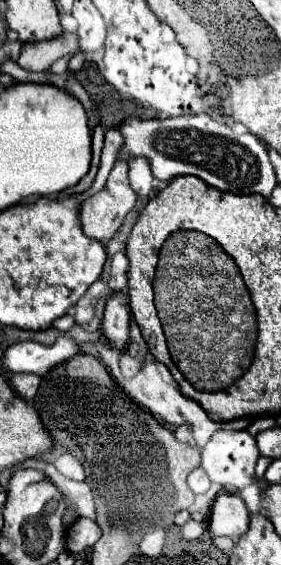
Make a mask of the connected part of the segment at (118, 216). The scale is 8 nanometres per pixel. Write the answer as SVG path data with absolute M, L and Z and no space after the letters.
M119 158L113 166L113 170L109 172L109 178L107 178L107 184L101 192L85 198L81 202L81 208L79 208L79 220L81 220L81 226L83 226L83 232L85 236L89 238L95 238L99 242L105 242L105 240L111 240L113 234L121 228L125 216L133 210L137 202L137 194L131 190L129 186L129 180L127 180L127 160Z

